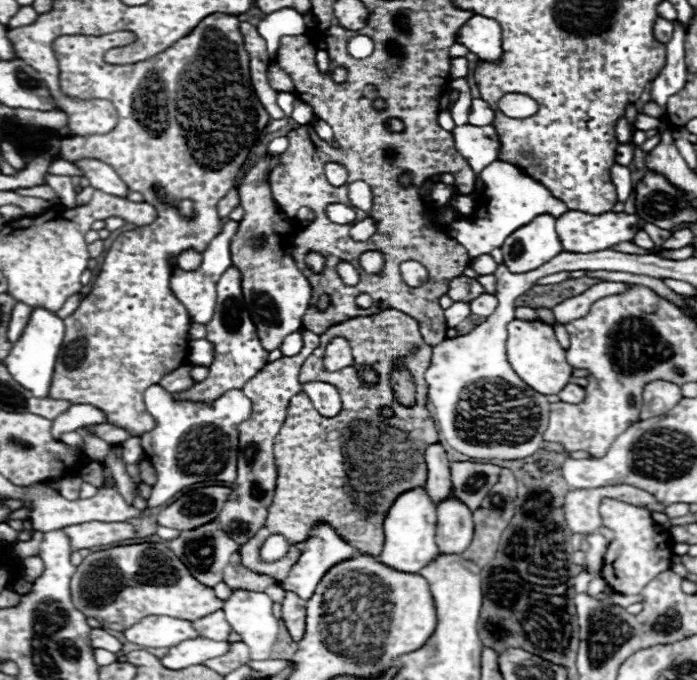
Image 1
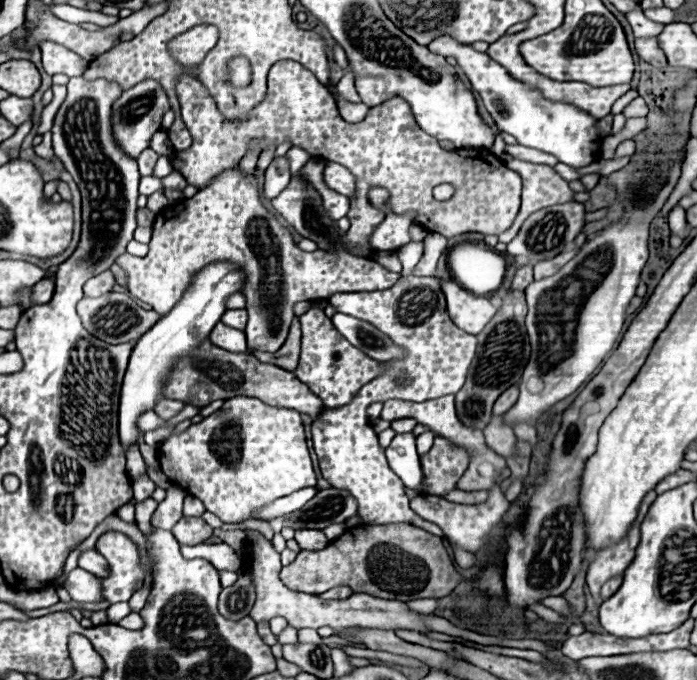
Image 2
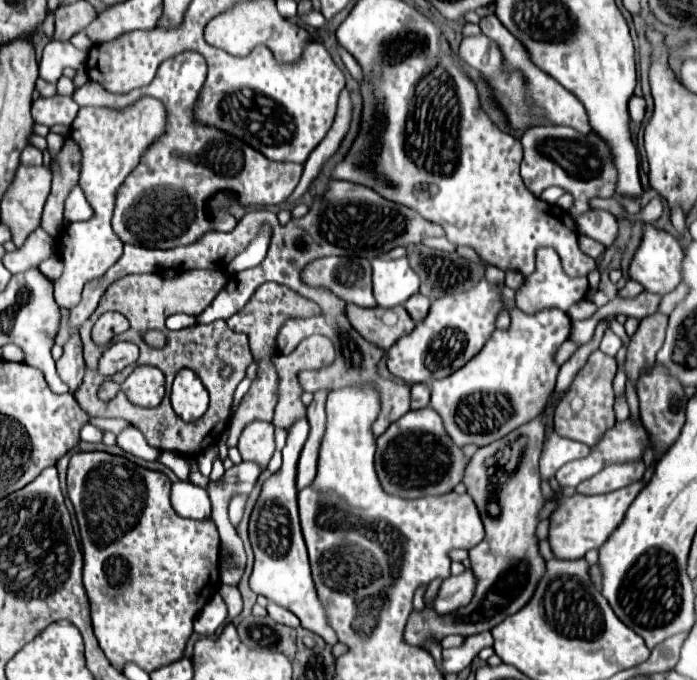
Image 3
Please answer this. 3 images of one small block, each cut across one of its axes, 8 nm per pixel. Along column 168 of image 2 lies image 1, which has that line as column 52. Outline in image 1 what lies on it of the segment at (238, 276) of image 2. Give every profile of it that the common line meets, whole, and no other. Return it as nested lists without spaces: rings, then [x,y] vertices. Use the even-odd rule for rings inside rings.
[[[32,308],[30,320],[28,320],[22,336],[18,338],[18,342],[14,342],[8,358],[4,360],[12,378],[16,378],[18,384],[22,384],[26,390],[30,390],[38,398],[48,396],[48,388],[50,388],[56,356],[62,346],[62,338],[64,338],[62,318],[58,318],[54,312],[50,312],[46,308]]]

